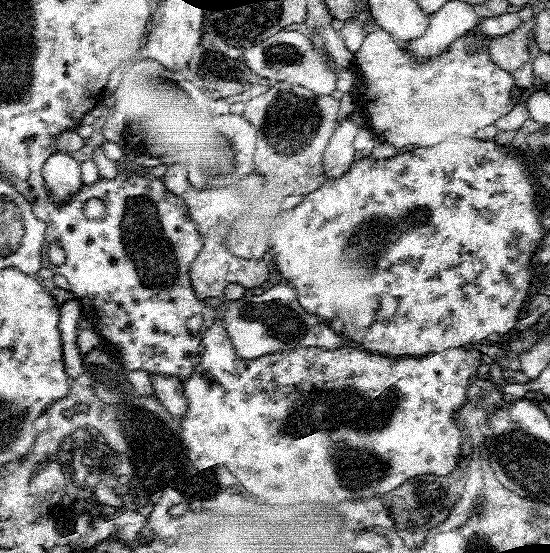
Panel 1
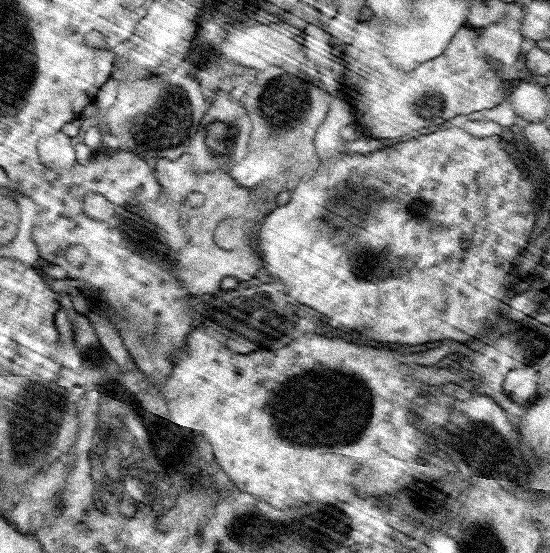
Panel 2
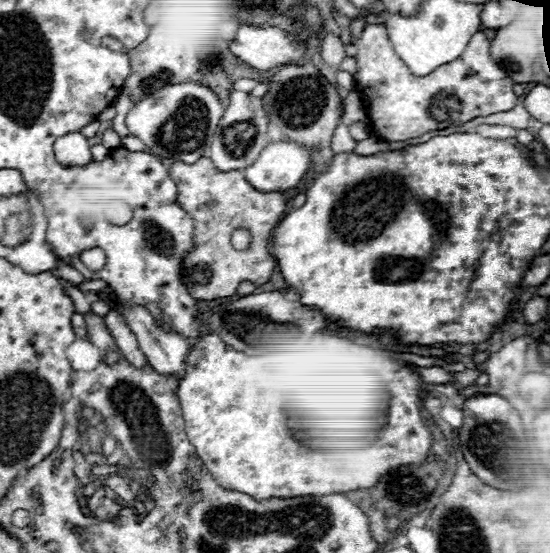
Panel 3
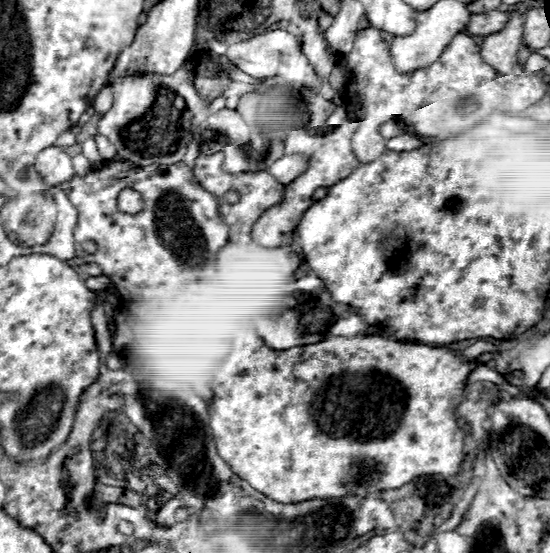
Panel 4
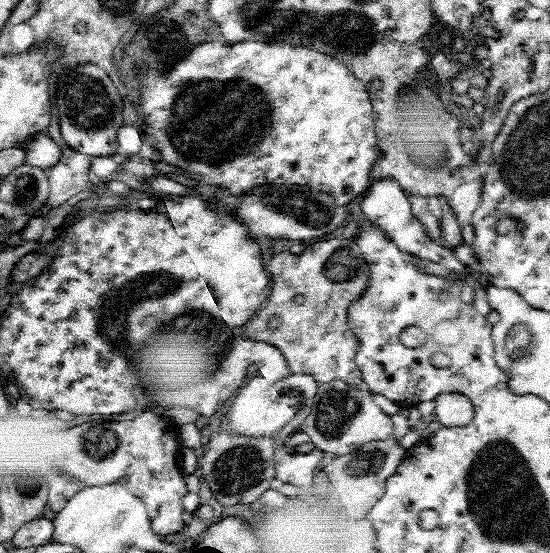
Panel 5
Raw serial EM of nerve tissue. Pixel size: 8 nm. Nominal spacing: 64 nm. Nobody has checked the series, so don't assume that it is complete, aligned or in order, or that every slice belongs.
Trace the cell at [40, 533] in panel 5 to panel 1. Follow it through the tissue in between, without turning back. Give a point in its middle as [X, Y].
[500, 26]

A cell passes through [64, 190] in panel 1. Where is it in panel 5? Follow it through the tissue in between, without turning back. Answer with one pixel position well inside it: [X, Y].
[452, 410]

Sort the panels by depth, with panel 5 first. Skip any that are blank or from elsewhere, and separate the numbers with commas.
5, 3, 2, 4, 1

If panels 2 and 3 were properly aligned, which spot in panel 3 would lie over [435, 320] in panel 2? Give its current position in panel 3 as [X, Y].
[452, 322]

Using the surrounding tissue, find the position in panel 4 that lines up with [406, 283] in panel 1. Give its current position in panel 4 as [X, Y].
[438, 272]

